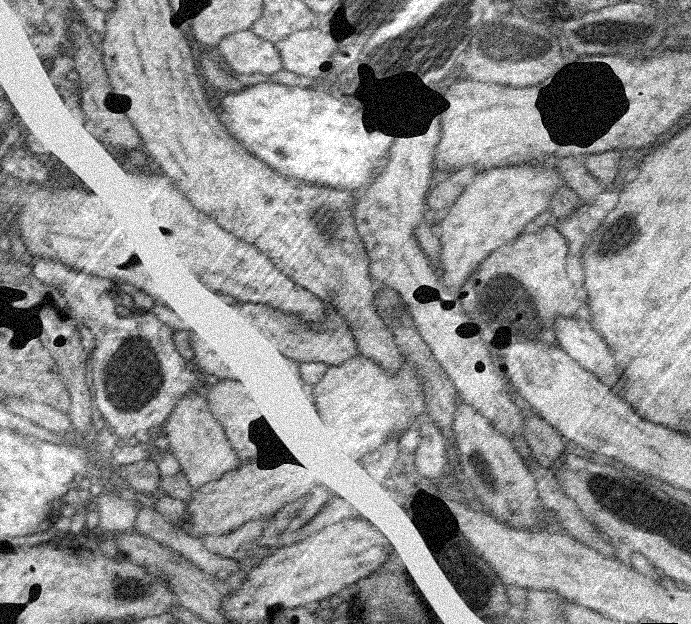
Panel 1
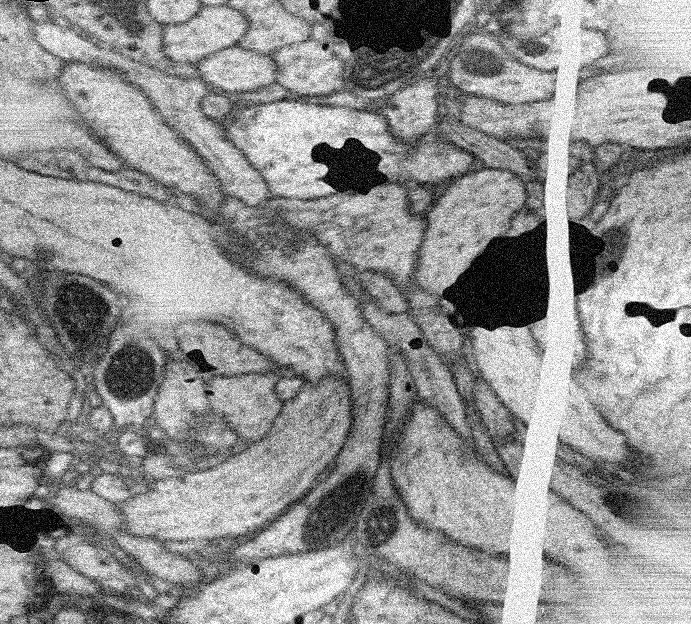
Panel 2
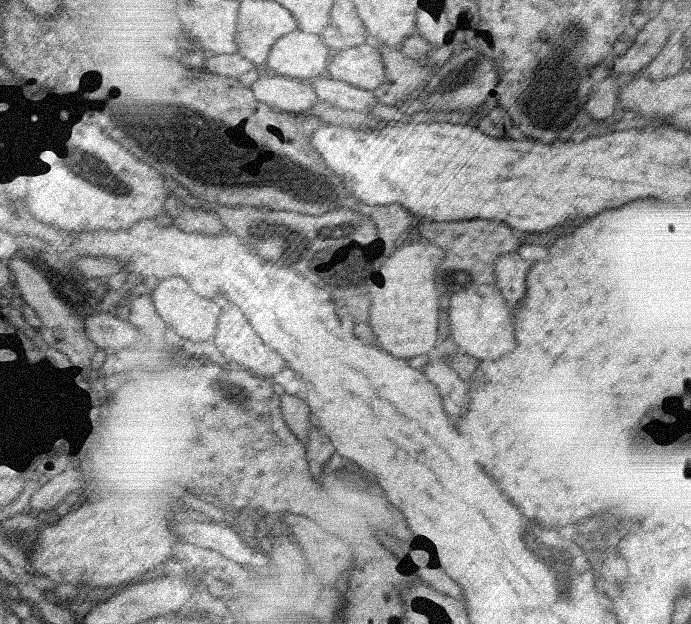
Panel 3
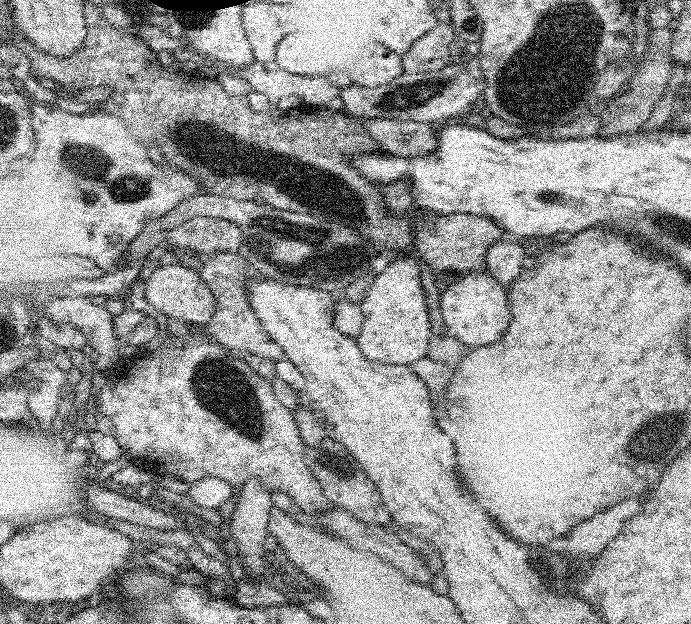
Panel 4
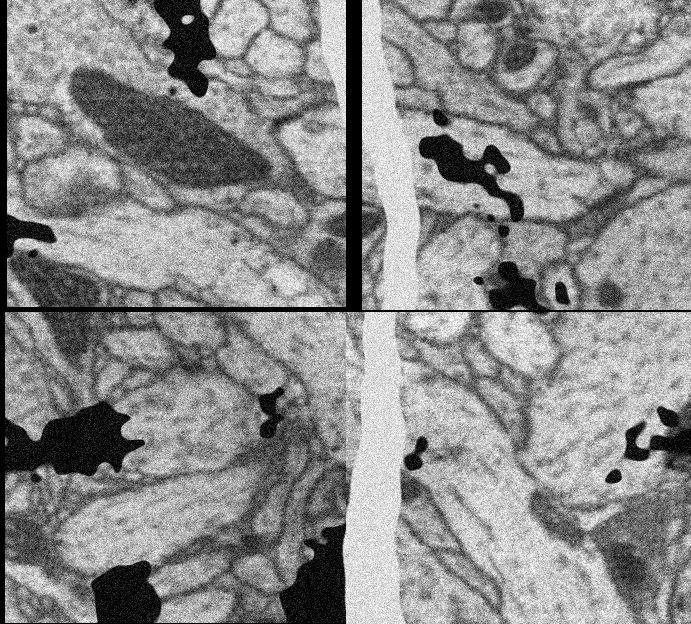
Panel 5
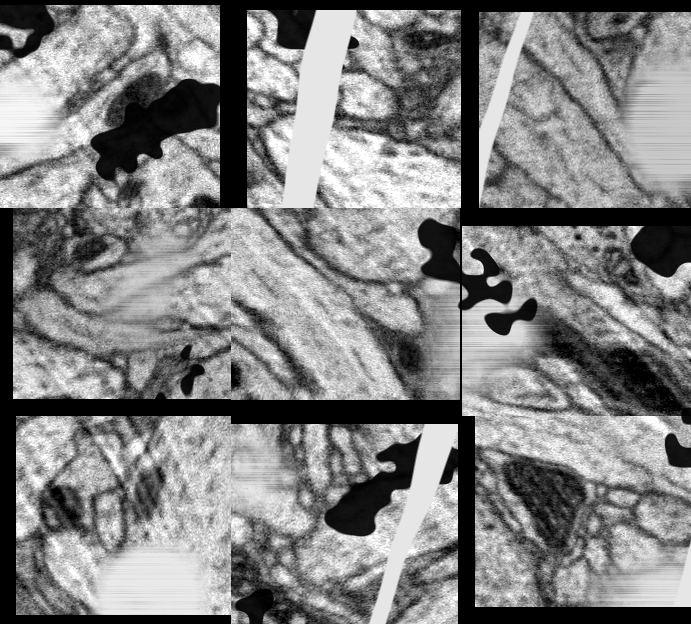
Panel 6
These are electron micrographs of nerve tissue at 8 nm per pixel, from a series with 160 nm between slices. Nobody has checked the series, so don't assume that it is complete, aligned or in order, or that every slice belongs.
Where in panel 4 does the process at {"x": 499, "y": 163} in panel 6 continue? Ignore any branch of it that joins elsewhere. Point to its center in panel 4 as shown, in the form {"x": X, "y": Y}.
{"x": 179, "y": 292}

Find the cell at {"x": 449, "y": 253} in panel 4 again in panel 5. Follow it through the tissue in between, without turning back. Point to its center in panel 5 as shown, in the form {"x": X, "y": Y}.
{"x": 528, "y": 246}

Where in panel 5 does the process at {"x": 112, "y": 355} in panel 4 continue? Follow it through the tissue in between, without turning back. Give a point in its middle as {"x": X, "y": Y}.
{"x": 145, "y": 348}

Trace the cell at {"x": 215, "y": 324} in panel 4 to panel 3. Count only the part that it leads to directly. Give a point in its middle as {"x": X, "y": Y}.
{"x": 234, "y": 336}

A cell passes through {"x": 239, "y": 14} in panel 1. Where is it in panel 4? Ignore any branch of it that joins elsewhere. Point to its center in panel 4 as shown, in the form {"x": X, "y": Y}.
{"x": 265, "y": 24}

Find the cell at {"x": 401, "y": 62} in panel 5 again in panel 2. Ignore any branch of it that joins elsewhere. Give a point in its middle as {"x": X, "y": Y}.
{"x": 309, "y": 68}

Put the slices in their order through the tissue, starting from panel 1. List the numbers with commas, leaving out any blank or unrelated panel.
1, 2, 6, 5, 3, 4

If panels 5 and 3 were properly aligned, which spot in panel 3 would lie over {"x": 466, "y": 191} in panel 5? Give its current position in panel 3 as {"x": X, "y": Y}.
{"x": 434, "y": 195}

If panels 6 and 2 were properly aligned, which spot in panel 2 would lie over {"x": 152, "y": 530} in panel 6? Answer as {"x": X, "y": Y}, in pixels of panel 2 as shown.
{"x": 598, "y": 319}

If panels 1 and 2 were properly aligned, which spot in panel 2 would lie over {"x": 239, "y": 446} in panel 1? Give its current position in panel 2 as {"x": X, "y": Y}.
{"x": 245, "y": 444}

